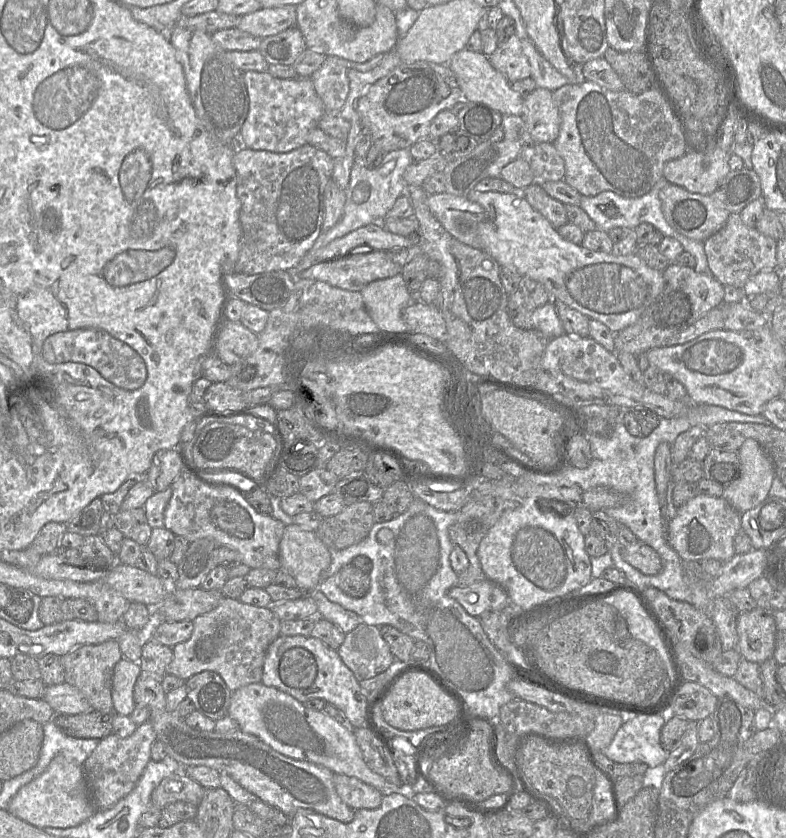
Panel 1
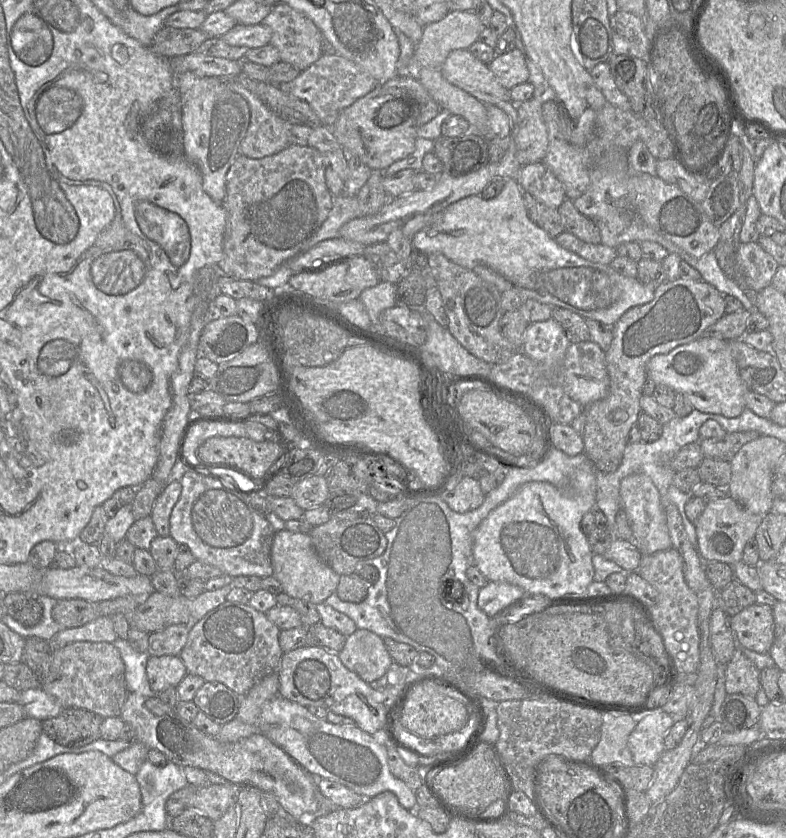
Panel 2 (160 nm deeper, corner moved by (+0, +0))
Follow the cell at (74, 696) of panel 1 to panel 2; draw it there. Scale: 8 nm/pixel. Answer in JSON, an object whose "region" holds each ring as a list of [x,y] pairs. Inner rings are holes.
{"region":[[[41,687],[20,692],[18,703],[23,707],[27,717],[40,721],[54,718],[64,710],[59,701]]]}

